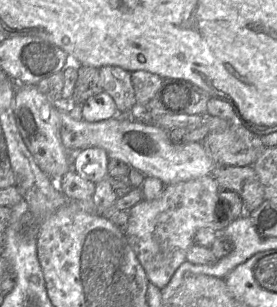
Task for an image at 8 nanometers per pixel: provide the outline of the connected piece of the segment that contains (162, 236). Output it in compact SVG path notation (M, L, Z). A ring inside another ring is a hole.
M212 175L193 180L165 185L161 196L152 201L141 201L130 209L126 231L127 240L143 266L148 280L159 289L165 288L179 266L186 261L187 252L194 245L194 235L200 229L221 232L226 228L226 220L219 213L220 187Z

